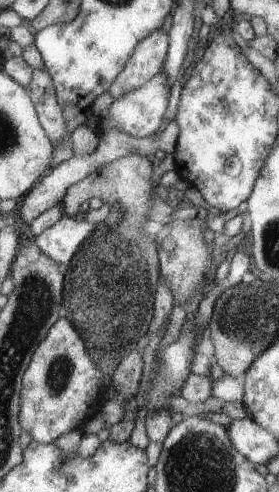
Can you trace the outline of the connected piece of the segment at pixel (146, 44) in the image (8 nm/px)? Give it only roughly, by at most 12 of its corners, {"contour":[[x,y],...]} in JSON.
{"contour":[[161,28],[135,46],[110,85],[123,97],[165,65],[169,36]]}

